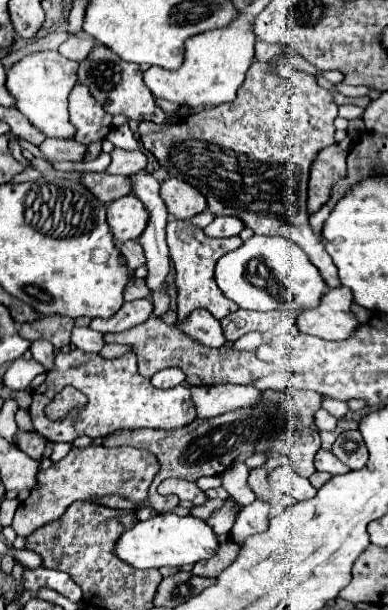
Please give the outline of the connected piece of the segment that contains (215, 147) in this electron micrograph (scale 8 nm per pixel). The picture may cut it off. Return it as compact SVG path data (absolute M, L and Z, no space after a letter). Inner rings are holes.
M253 63L247 71L243 85L239 87L237 99L233 103L223 103L219 107L203 109L185 117L177 125L155 125L151 121L139 123L139 139L145 149L151 151L159 165L177 179L187 181L199 189L207 203L209 211L219 215L233 215L253 229L255 235L281 235L295 245L299 245L311 263L321 271L329 289L339 287L337 269L323 247L323 237L315 233L309 225L307 213L307 181L311 161L323 147L335 145L333 121L337 117L337 103L331 91L319 87L317 79L307 73L297 73L293 79L281 79L269 73L269 63Z

